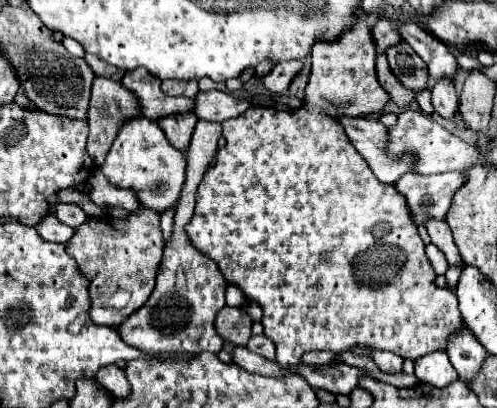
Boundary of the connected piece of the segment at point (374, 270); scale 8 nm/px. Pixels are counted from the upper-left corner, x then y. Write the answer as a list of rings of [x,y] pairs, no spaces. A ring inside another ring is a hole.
[[[359,22],[351,28],[351,32],[345,32],[345,36],[341,36],[341,40],[337,40],[337,42],[315,44],[313,52],[311,52],[313,68],[311,68],[309,84],[305,88],[303,106],[297,110],[289,110],[289,112],[271,110],[271,108],[249,108],[241,116],[227,120],[223,124],[225,146],[217,152],[215,164],[205,172],[203,182],[199,184],[199,190],[197,190],[195,214],[193,214],[191,222],[187,224],[189,240],[193,242],[193,246],[199,252],[207,254],[211,260],[217,262],[217,266],[225,274],[227,282],[235,282],[243,290],[246,298],[261,306],[261,310],[263,310],[261,324],[265,326],[265,336],[271,338],[277,346],[277,364],[281,368],[299,366],[301,356],[305,352],[317,350],[345,352],[355,344],[367,344],[371,348],[395,352],[405,360],[417,360],[429,352],[447,350],[449,336],[465,326],[461,312],[457,308],[455,292],[449,288],[435,286],[437,274],[425,254],[425,244],[417,232],[417,224],[413,222],[413,214],[405,202],[405,196],[401,196],[393,186],[383,184],[373,176],[369,164],[365,164],[365,158],[349,142],[347,134],[343,132],[343,128],[337,120],[341,116],[353,116],[353,118],[363,118],[363,116],[373,116],[373,114],[381,116],[385,104],[389,102],[389,94],[383,90],[383,86],[377,80],[375,56],[377,56],[377,52],[373,48],[373,40],[369,40],[369,26],[359,26]]]

